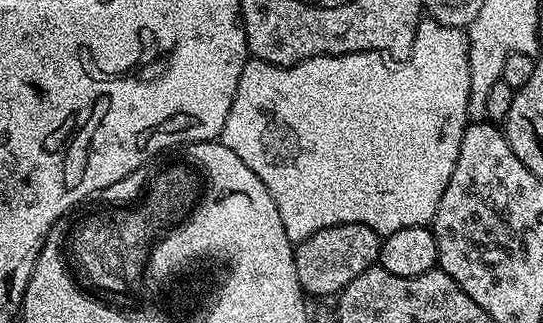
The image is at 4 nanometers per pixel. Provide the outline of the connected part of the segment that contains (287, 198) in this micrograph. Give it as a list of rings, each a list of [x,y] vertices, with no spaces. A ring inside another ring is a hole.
[[[423,19],[418,22],[414,49],[408,60],[397,67],[387,63],[377,53],[342,53],[338,57],[313,57],[301,61],[299,65],[288,66],[269,65],[268,62],[257,59],[247,60],[240,75],[240,83],[236,87],[236,95],[232,99],[232,107],[228,111],[228,119],[222,128],[221,143],[224,147],[229,147],[259,177],[264,187],[268,187],[268,195],[272,195],[276,211],[280,211],[280,219],[284,223],[284,231],[292,243],[308,239],[316,231],[324,231],[324,227],[348,223],[364,223],[380,235],[400,231],[404,227],[429,226],[436,215],[436,207],[440,207],[444,187],[448,187],[448,179],[452,179],[452,171],[460,155],[460,139],[468,124],[466,108],[470,98],[469,46],[470,38],[463,30],[442,25],[439,21]]]

